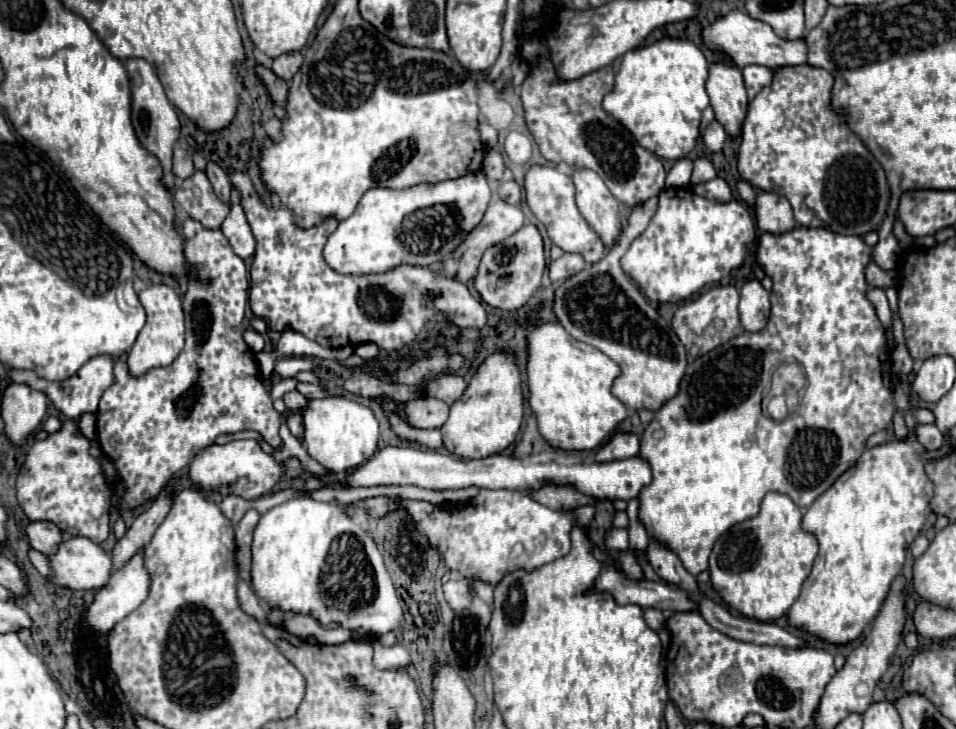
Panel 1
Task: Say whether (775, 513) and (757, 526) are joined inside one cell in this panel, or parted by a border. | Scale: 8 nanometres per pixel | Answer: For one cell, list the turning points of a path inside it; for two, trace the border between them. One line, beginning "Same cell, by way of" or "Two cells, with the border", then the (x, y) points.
Same cell, by way of (764, 514)

